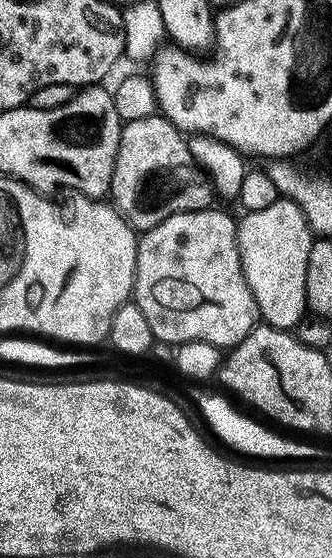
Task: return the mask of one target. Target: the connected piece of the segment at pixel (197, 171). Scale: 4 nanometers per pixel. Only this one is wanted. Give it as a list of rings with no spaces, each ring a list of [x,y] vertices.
[[[162,115],[123,122],[109,197],[120,215],[140,234],[157,227],[169,215],[212,208],[216,191],[197,159],[193,159],[187,142],[178,125]]]

